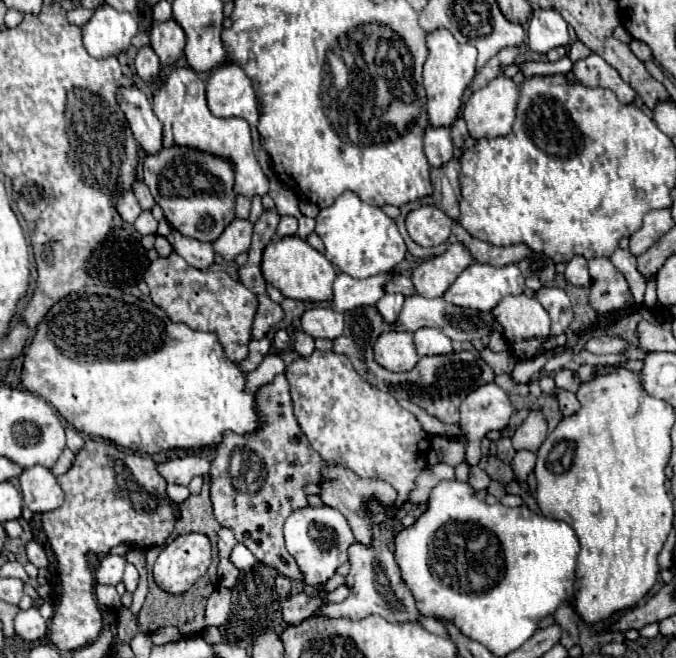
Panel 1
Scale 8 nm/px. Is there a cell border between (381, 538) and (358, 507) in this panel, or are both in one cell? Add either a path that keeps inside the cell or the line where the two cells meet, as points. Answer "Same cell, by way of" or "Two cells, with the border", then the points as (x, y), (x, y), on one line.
Two cells, with the border (357, 542), (366, 547), (371, 547), (374, 542), (374, 522), (368, 517), (368, 507), (371, 500), (376, 500), (390, 511)

